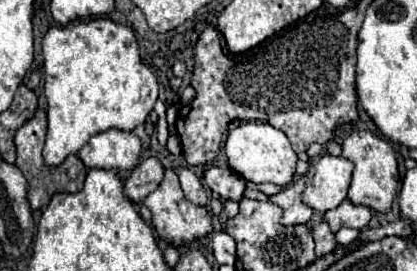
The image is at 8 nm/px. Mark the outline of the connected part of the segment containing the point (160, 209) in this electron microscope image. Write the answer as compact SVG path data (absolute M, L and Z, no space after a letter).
M174 169L165 170L164 180L160 182L160 186L150 196L146 196L142 204L150 208L154 230L168 244L184 246L184 244L190 244L196 238L204 238L206 234L212 232L212 216L210 216L210 212L206 208L202 208L202 206L194 206L192 202L186 202L178 175L174 172Z

